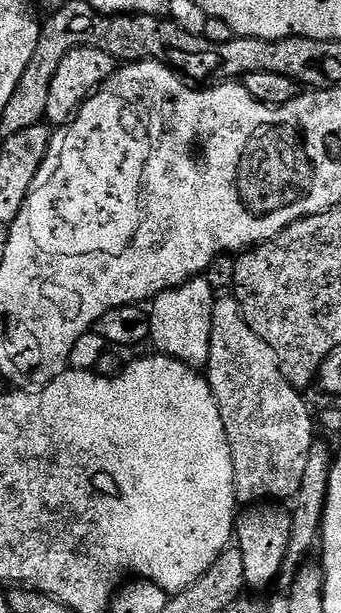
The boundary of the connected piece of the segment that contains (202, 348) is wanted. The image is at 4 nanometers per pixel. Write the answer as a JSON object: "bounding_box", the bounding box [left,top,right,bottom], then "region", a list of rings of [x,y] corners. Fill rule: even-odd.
{"bounding_box":[150,276,218,367],"region":[[[207,276],[191,277],[176,289],[168,289],[153,297],[150,302],[151,344],[156,344],[161,354],[173,357],[193,367],[207,366],[212,339],[212,316],[218,293],[212,289]]]}

